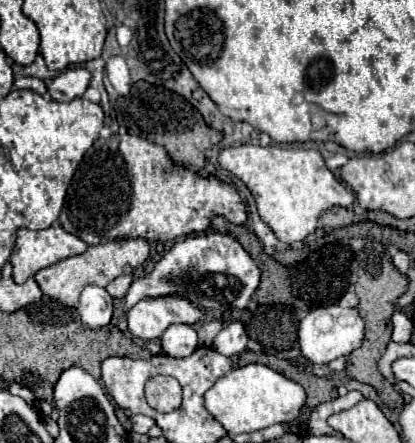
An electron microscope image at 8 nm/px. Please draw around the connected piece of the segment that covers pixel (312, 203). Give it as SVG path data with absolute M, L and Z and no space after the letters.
M238 145L220 151L220 165L234 173L254 195L260 217L284 243L296 243L316 231L320 215L330 207L352 207L354 193L334 177L318 149L286 149L280 145Z

